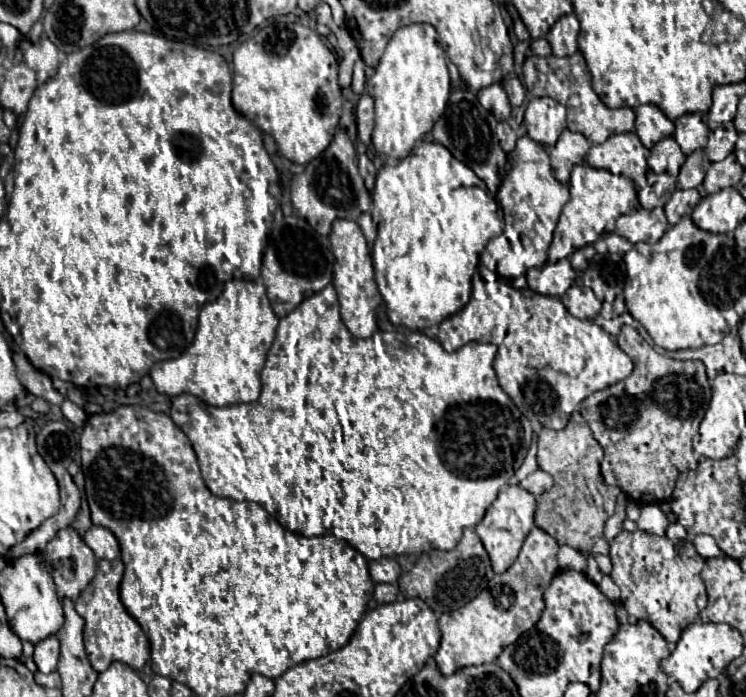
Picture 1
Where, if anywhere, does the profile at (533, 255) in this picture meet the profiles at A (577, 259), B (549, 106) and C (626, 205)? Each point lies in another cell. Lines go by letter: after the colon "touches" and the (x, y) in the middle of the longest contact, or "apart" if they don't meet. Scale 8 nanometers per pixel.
A: apart
B: touches (537, 142)
C: touches (565, 203)

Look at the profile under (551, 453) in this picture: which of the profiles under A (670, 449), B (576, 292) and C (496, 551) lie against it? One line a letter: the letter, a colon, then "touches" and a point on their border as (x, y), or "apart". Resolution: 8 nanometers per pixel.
A: touches (599, 445)
B: apart
C: touches (535, 511)

